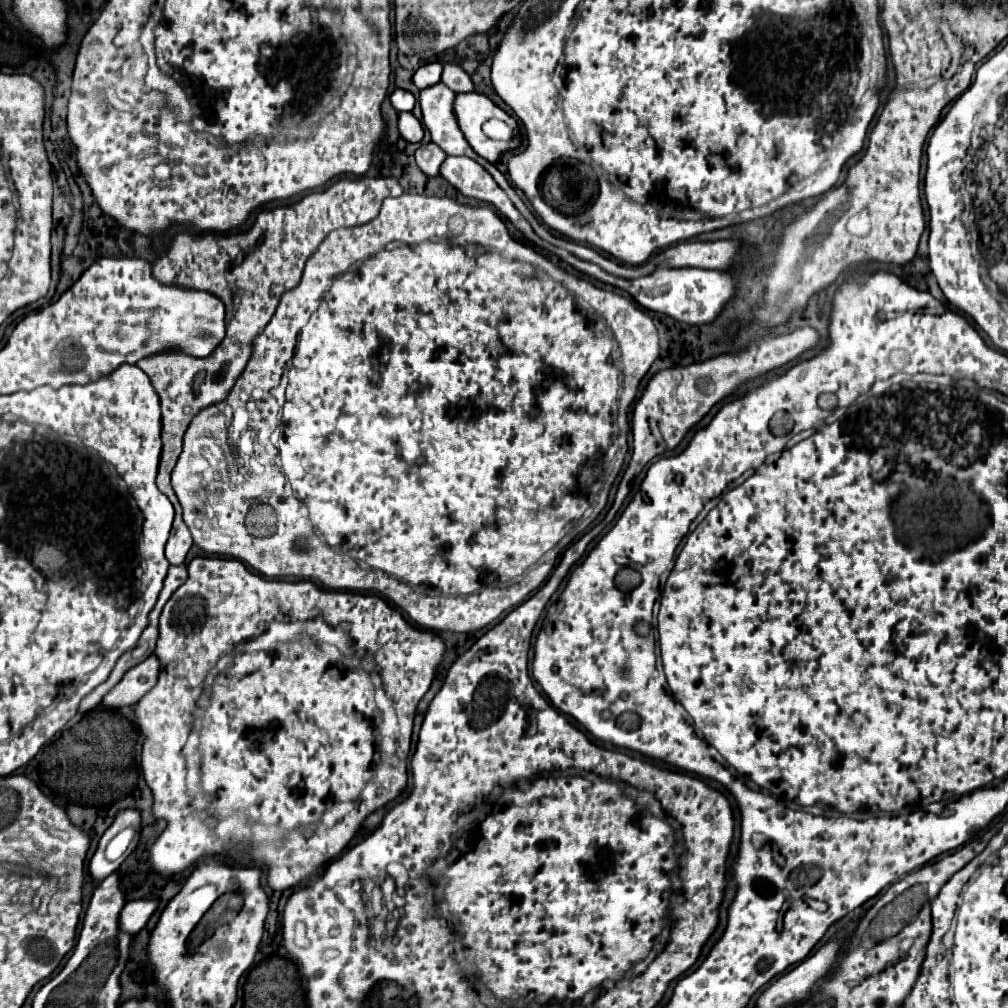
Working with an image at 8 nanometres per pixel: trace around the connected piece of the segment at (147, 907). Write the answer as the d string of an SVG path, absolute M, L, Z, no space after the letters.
M140 899L140 901L130 901L120 913L120 927L132 935L136 935L152 917L152 913L158 909L156 899Z

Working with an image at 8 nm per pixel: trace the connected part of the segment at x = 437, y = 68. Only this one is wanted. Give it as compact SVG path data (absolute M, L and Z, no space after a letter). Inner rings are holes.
M426 63L414 73L414 85L418 89L426 89L440 83L440 77L442 77L442 63Z

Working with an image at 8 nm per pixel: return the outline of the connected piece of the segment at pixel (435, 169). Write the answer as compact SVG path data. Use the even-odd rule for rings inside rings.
M434 143L422 145L416 151L416 163L428 177L438 177L440 175L440 165L444 163L444 159L446 159L446 153Z

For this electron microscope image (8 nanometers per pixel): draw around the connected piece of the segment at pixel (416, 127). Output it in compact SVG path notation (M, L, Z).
M400 113L398 129L400 129L400 135L408 143L420 143L422 137L424 137L424 127L422 127L422 123L412 113Z

